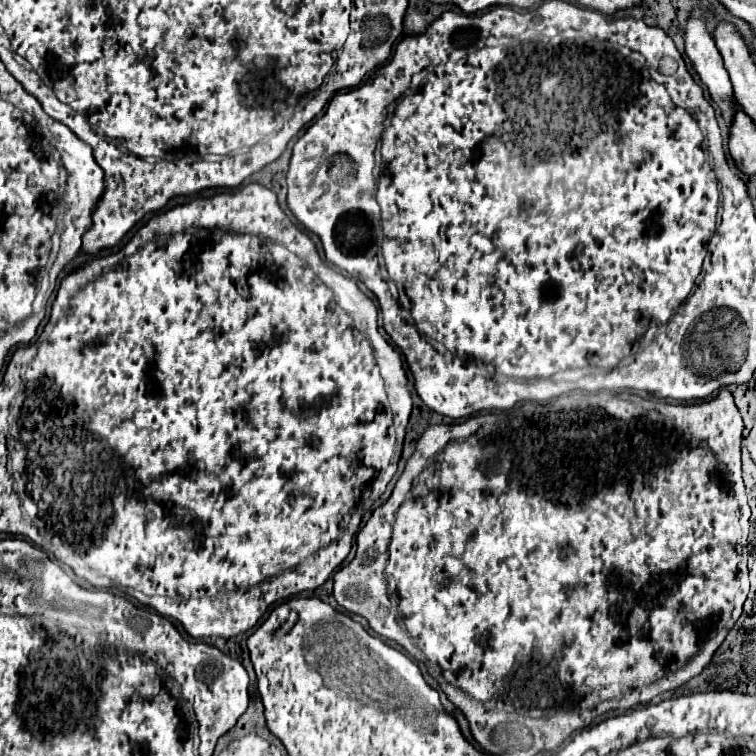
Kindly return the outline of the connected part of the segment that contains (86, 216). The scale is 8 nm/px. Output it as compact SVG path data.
M52 120L48 122L48 134L50 134L50 142L52 146L60 152L60 158L62 158L62 166L66 168L68 172L68 184L66 184L66 190L64 190L64 196L62 200L68 204L68 212L62 220L62 238L60 238L60 250L58 250L58 256L49 268L50 279L50 291L56 288L56 281L58 274L62 272L62 268L66 266L66 262L70 262L76 252L80 250L80 244L82 244L82 234L86 232L86 228L90 226L90 212L94 208L94 204L98 202L102 190L104 190L104 172L102 168L96 164L96 160L92 158L92 148L88 144L84 144L80 138L76 138L70 128L66 128L62 122L58 120Z

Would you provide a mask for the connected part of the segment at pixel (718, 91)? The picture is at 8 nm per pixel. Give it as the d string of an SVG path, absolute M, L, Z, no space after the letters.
M690 16L686 20L684 44L686 44L686 56L692 60L694 70L698 72L700 80L710 90L712 100L720 106L722 116L726 124L730 126L732 110L734 110L732 82L722 64L722 56L714 44L714 38L702 18Z

